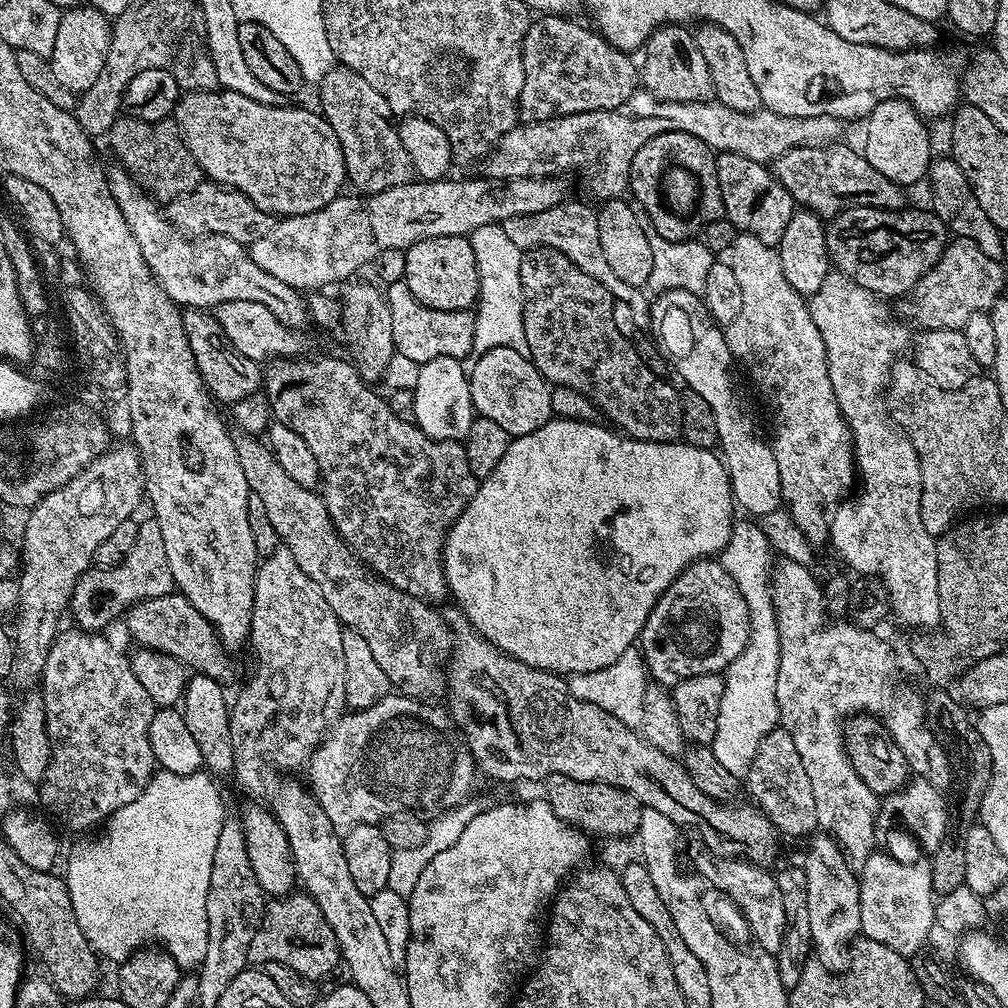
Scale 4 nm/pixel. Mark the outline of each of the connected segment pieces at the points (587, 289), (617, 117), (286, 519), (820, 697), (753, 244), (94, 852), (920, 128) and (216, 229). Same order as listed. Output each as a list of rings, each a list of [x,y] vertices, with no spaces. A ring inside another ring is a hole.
[[[532,246],[522,258],[522,294],[524,295],[524,319],[526,346],[530,359],[549,385],[568,387],[584,395],[598,410],[599,415],[609,416],[611,423],[623,435],[634,440],[649,440],[659,444],[671,444],[681,439],[678,421],[682,418],[681,393],[672,384],[659,380],[648,369],[638,349],[627,336],[618,334],[614,326],[613,298],[590,274],[586,274],[574,261],[566,258],[557,248]]]
[[[637,90],[626,102],[610,110],[594,110],[569,116],[555,116],[553,120],[538,120],[535,122],[520,122],[511,128],[494,151],[487,157],[487,175],[494,180],[513,180],[514,178],[560,178],[563,172],[585,172],[588,184],[600,195],[600,198],[620,198],[629,191],[632,178],[632,163],[634,154],[650,142],[658,134],[667,132],[685,132],[698,138],[717,153],[733,152],[746,158],[754,158],[761,162],[771,162],[778,159],[786,150],[794,150],[798,146],[822,146],[835,144],[841,139],[841,121],[830,116],[807,116],[806,118],[790,118],[782,114],[774,114],[767,110],[758,112],[739,112],[730,110],[730,106],[722,106],[711,99],[698,102],[666,102],[657,100],[647,90]]]
[[[240,434],[235,437],[238,450],[238,462],[242,462],[242,470],[246,474],[248,491],[254,500],[263,505],[271,526],[277,531],[279,543],[294,554],[294,562],[302,566],[302,574],[322,590],[322,598],[330,602],[330,610],[340,619],[344,628],[354,630],[366,638],[374,659],[386,674],[389,685],[401,696],[413,698],[432,698],[445,691],[446,669],[452,659],[452,631],[448,623],[444,621],[439,611],[435,612],[433,605],[426,600],[417,600],[399,592],[392,584],[381,580],[349,546],[342,537],[336,533],[336,527],[332,524],[323,495],[319,491],[307,488],[294,482],[290,475],[282,470],[278,458],[263,439],[255,435]]]
[[[784,558],[775,565],[772,574],[772,601],[780,639],[776,687],[779,727],[785,728],[790,738],[794,738],[794,746],[802,757],[802,766],[806,769],[810,786],[814,790],[819,827],[839,844],[853,865],[860,866],[877,847],[876,815],[880,813],[880,805],[870,786],[866,786],[866,782],[858,778],[848,751],[844,749],[846,721],[857,714],[876,714],[880,707],[880,711],[885,707],[890,696],[888,687],[891,686],[892,675],[896,672],[896,660],[892,657],[891,646],[882,637],[875,636],[878,635],[875,631],[860,628],[847,619],[831,620],[833,617],[824,603],[821,581],[816,581],[812,572],[811,567]]]
[[[741,232],[730,249],[730,263],[738,278],[738,286],[742,286],[742,314],[738,314],[738,318],[734,318],[734,322],[726,328],[732,358],[752,375],[753,382],[768,399],[768,408],[772,411],[770,443],[778,462],[778,478],[782,478],[783,507],[809,542],[820,546],[823,540],[825,543],[829,539],[830,520],[826,512],[824,516],[824,507],[841,503],[853,491],[858,480],[852,432],[844,420],[834,386],[828,377],[826,346],[822,342],[822,334],[818,334],[818,326],[814,326],[805,297],[796,292],[790,282],[786,282],[779,251],[773,245]]]
[[[163,770],[157,771],[152,781],[144,787],[144,792],[134,798],[122,810],[118,810],[113,816],[108,817],[104,833],[97,840],[89,844],[80,844],[68,856],[68,872],[66,871],[66,883],[70,902],[74,906],[74,918],[78,918],[78,926],[82,926],[82,934],[90,942],[97,957],[105,961],[116,960],[123,962],[129,956],[141,951],[145,946],[159,946],[174,958],[174,962],[182,970],[199,969],[201,962],[206,958],[206,946],[208,945],[208,923],[206,922],[206,894],[210,890],[210,866],[214,862],[214,850],[218,846],[218,834],[222,830],[226,819],[224,804],[220,801],[220,792],[212,785],[213,777],[207,771],[201,770],[194,774],[170,774]]]
[[[898,98],[887,99],[874,108],[865,124],[866,142],[862,151],[874,170],[881,171],[903,188],[910,188],[910,185],[927,177],[932,161],[927,123],[909,103]]]
[[[202,182],[198,186],[194,186],[194,190],[182,194],[176,200],[169,201],[166,215],[184,236],[193,238],[225,236],[234,238],[234,242],[245,246],[262,238],[262,234],[266,230],[266,223],[264,224],[266,213],[258,206],[254,206],[254,202],[250,202],[250,198],[246,198],[246,194],[211,182]]]

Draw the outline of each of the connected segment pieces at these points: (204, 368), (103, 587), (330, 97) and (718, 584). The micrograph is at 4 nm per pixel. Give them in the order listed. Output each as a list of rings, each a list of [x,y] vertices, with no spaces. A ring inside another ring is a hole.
[[[203,308],[187,309],[184,312],[184,329],[186,342],[190,342],[190,350],[196,359],[200,377],[204,380],[213,401],[231,406],[261,391],[261,365],[234,350],[232,343],[222,334],[222,326],[218,326],[216,317],[211,311]]]
[[[154,518],[139,521],[138,539],[134,550],[118,566],[113,568],[93,567],[74,586],[70,616],[76,619],[77,629],[97,634],[105,631],[107,624],[123,617],[139,600],[149,600],[170,594],[174,590],[170,562],[166,559],[166,546],[162,542],[162,530]]]
[[[334,66],[320,80],[318,91],[319,111],[324,120],[330,122],[334,134],[338,134],[338,142],[344,151],[346,176],[350,184],[356,187],[353,189],[357,193],[371,194],[390,190],[413,179],[410,154],[406,154],[402,138],[398,138],[396,133],[394,113],[386,98],[382,98],[382,94],[378,94],[378,90],[374,90],[374,86],[370,86],[362,74],[343,66]]]
[[[716,558],[696,560],[678,574],[674,582],[658,598],[646,626],[638,637],[638,647],[644,656],[648,675],[661,686],[675,686],[686,678],[698,678],[706,674],[720,674],[728,669],[742,654],[750,638],[750,614],[746,610],[746,598],[738,590],[734,578]]]

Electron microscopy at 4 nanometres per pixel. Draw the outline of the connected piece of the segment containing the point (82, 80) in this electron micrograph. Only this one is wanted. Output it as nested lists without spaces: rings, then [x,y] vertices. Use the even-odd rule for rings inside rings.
[[[87,6],[67,9],[58,22],[58,38],[54,38],[54,50],[50,57],[53,78],[73,94],[90,90],[90,86],[98,82],[98,74],[102,74],[111,37],[109,17],[98,9]]]

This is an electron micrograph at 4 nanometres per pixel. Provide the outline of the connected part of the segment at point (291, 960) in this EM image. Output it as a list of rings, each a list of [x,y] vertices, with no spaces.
[[[303,890],[293,891],[291,894],[283,897],[281,906],[277,912],[269,911],[259,930],[254,934],[252,945],[248,951],[249,961],[253,965],[263,966],[266,964],[281,964],[290,970],[294,970],[304,980],[320,982],[323,976],[328,976],[341,967],[340,947],[338,938],[334,938],[334,930],[330,930],[330,922],[326,922],[326,917],[322,915],[322,910],[318,910],[318,902],[310,898],[307,892]]]

